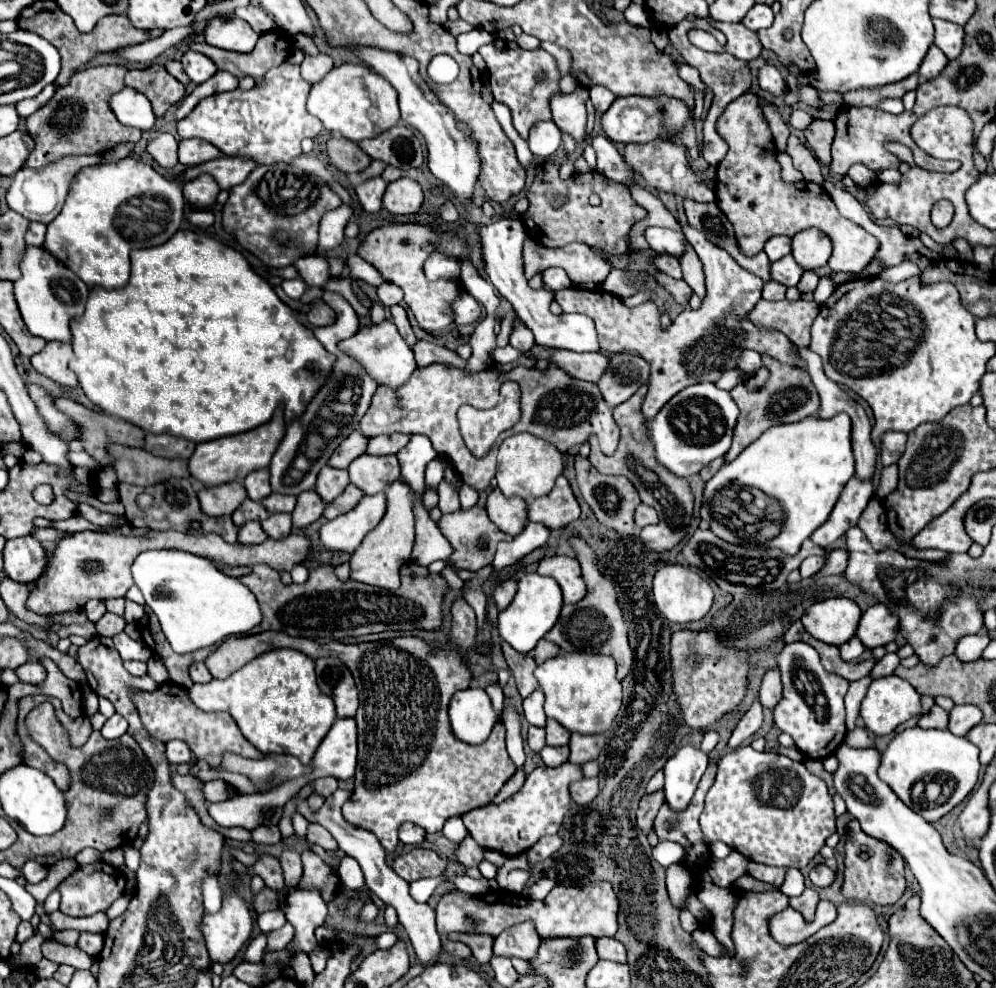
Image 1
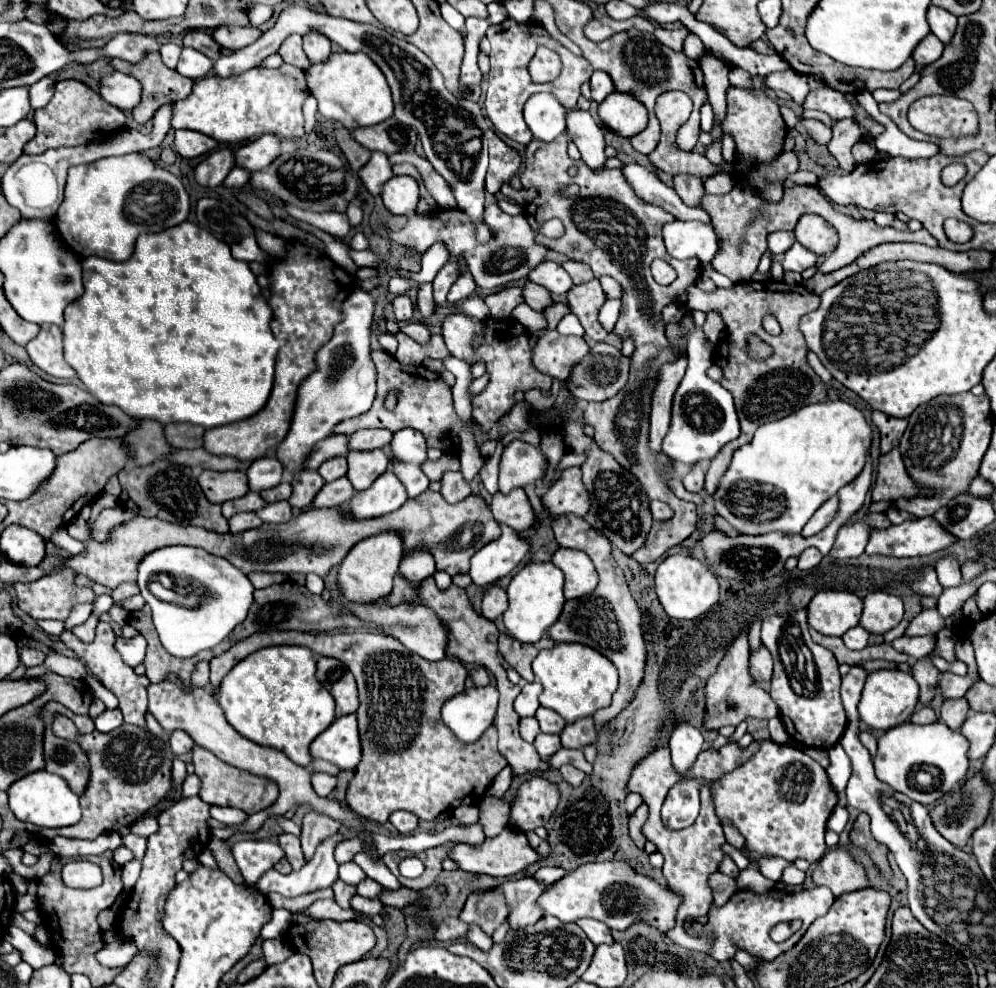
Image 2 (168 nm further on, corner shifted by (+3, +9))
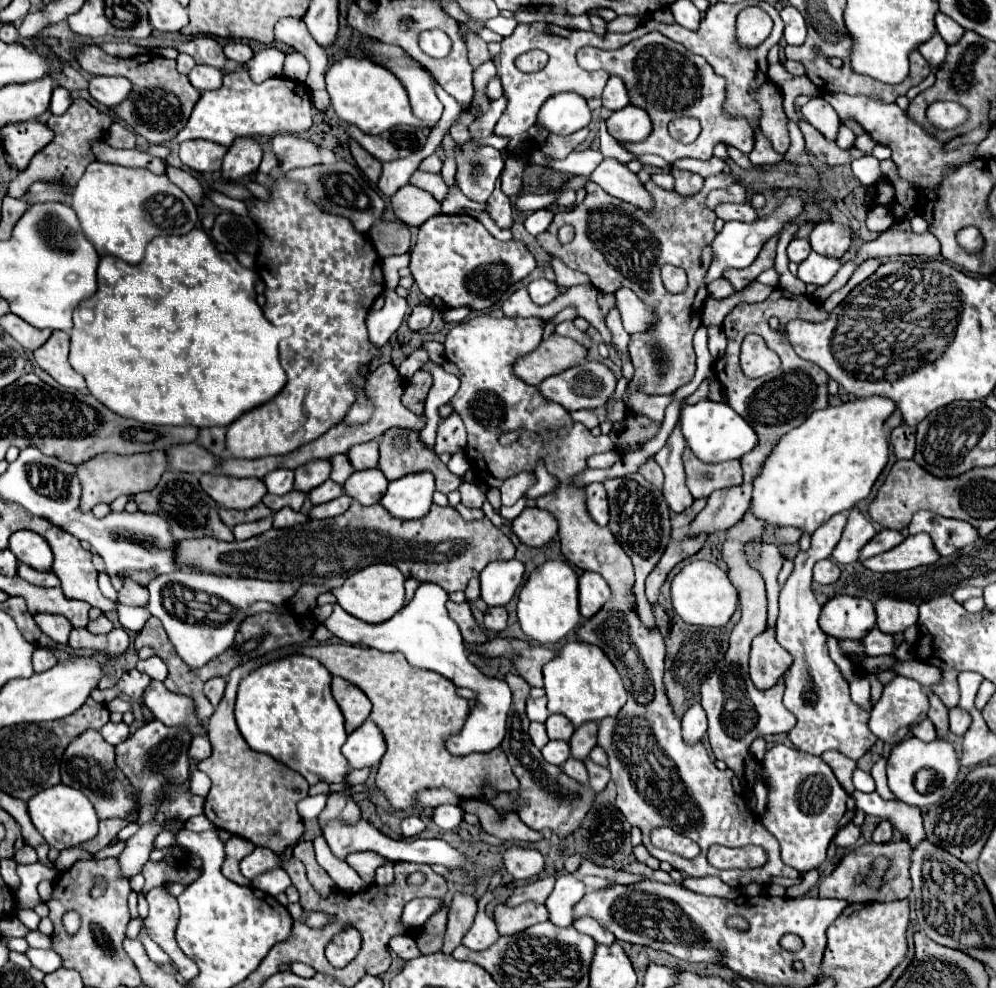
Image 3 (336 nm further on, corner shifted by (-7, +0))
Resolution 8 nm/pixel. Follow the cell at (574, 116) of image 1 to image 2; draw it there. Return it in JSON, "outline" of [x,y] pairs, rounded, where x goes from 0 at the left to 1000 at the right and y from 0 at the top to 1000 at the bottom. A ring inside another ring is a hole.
{"outline":[[[581,109],[569,111],[567,126],[569,126],[567,136],[571,138],[573,144],[579,146],[589,168],[593,168],[595,172],[603,172],[605,164],[609,160],[605,154],[607,142],[605,142],[603,130],[597,126],[593,115],[587,111],[581,111]]]}

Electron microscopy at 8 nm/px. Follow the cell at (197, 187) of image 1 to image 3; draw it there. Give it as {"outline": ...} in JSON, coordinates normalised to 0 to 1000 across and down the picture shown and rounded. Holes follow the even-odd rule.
{"outline":[[[238,139],[238,143],[234,143],[234,147],[230,149],[224,161],[224,179],[240,181],[258,173],[262,165],[262,157],[264,157],[264,151],[256,141]]]}

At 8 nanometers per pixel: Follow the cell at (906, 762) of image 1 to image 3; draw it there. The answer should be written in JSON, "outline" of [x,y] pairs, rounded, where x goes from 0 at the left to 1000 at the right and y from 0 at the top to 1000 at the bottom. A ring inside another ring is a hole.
{"outline":[[[911,746],[909,750],[901,752],[891,768],[891,788],[893,788],[893,799],[899,803],[899,807],[911,815],[919,815],[923,819],[927,817],[935,817],[939,815],[951,801],[951,797],[959,790],[963,782],[963,768],[959,764],[959,758],[955,752],[951,750],[943,750],[939,748],[937,752],[929,752],[921,746]],[[923,778],[937,778],[939,784],[941,784],[941,795],[939,799],[935,799],[933,803],[923,803],[919,797],[917,797],[917,788],[919,788],[919,782]]]}

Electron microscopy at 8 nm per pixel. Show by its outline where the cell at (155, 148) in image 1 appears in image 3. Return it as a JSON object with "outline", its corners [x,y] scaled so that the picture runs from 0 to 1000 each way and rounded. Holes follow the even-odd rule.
{"outline":[[[168,169],[168,179],[180,189],[184,191],[184,195],[196,205],[196,207],[204,207],[204,191],[200,187],[200,183],[190,177],[184,171],[176,171],[176,169]]]}

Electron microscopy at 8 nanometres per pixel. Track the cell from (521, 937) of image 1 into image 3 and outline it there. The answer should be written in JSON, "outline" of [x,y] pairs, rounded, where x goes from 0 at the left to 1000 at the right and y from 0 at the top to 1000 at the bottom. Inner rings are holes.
{"outline":[[[565,884],[559,888],[557,900],[549,910],[553,934],[561,938],[571,938],[575,934],[575,916],[587,906],[587,896],[579,886]]]}

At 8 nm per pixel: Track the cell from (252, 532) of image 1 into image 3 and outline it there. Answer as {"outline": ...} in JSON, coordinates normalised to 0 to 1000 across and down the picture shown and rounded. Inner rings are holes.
{"outline":[[[266,523],[266,525],[262,525],[262,527],[236,531],[236,533],[234,533],[234,539],[236,539],[236,546],[238,546],[238,548],[246,548],[246,546],[252,546],[252,544],[256,544],[256,541],[262,541],[262,539],[270,537],[272,533],[274,533],[274,523]]]}

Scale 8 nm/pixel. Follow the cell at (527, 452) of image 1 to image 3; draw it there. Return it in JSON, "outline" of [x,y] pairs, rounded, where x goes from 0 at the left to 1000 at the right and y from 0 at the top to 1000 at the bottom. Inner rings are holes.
{"outline":[[[521,479],[521,481],[511,483],[503,493],[503,509],[505,511],[517,511],[535,489],[537,489],[535,479]]]}

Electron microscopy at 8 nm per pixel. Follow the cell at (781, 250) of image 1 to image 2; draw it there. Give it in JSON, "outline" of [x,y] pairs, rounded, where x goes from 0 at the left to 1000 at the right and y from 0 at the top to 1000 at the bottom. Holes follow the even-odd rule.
{"outline":[[[776,235],[770,241],[774,257],[786,257],[786,255],[790,255],[796,249],[796,245],[798,245],[798,237],[796,235]]]}

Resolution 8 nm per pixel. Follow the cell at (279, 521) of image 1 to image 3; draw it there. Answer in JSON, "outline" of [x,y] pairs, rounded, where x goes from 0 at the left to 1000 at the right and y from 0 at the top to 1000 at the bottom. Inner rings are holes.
{"outline":[[[286,513],[274,521],[274,533],[278,533],[278,535],[296,533],[296,531],[302,531],[306,527],[308,527],[308,521],[304,521],[302,517],[294,517],[290,513]]]}

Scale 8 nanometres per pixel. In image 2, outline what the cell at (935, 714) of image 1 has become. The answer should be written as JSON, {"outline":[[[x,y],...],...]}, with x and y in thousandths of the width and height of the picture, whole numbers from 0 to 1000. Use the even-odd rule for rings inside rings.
{"outline":[[[925,715],[915,725],[915,731],[919,731],[919,733],[935,733],[939,729],[941,729],[941,725],[939,725],[939,721],[937,721],[935,715]]]}

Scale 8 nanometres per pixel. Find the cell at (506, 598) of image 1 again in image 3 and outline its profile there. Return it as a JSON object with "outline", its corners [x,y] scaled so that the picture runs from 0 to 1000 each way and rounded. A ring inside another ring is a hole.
{"outline":[[[491,614],[489,620],[487,620],[485,633],[487,633],[489,639],[495,639],[495,641],[505,639],[507,633],[509,633],[509,618],[507,618],[507,614]]]}

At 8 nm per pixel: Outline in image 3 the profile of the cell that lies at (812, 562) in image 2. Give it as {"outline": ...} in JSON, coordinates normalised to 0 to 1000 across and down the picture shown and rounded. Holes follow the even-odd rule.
{"outline":[[[826,566],[826,568],[818,570],[818,574],[816,574],[816,586],[824,592],[832,592],[832,590],[840,588],[842,582],[844,582],[844,578],[834,566]]]}

